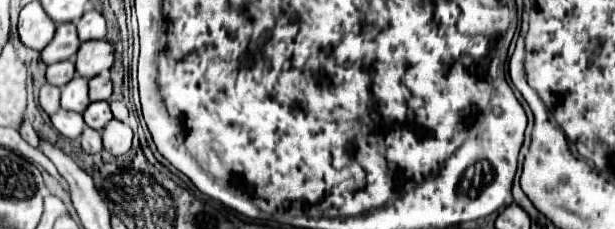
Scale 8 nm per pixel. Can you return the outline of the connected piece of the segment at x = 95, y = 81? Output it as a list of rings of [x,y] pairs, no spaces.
[[[104,71],[96,77],[92,77],[88,81],[90,87],[90,101],[108,101],[112,95],[112,81],[110,81],[110,73]]]

